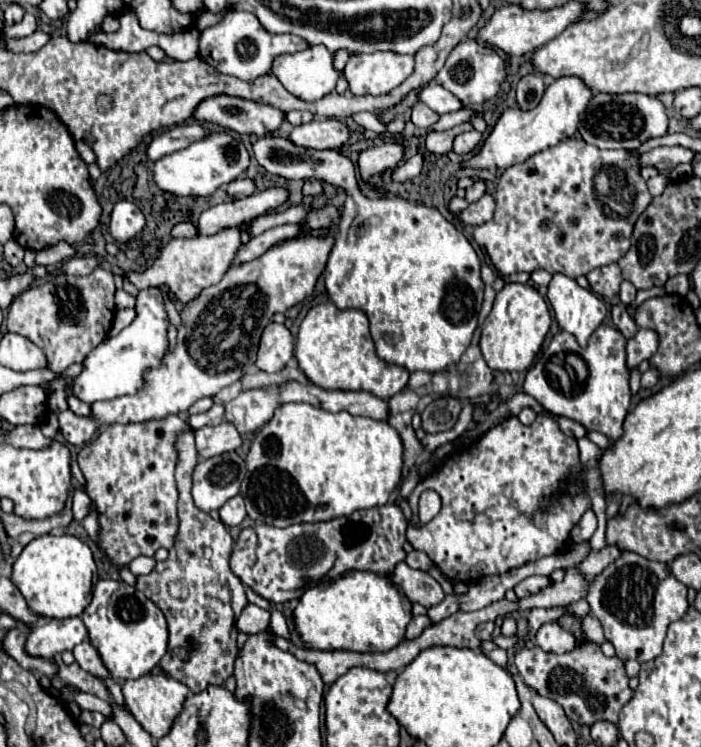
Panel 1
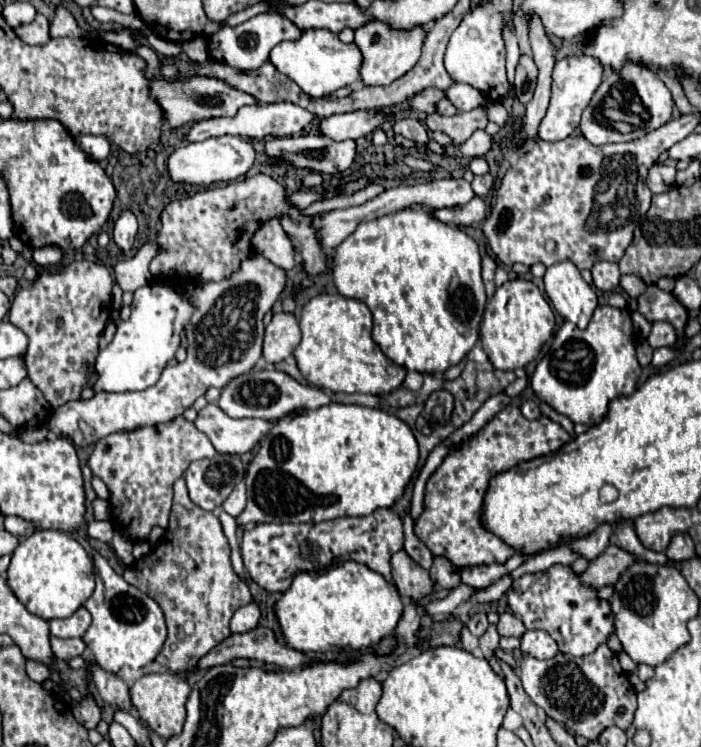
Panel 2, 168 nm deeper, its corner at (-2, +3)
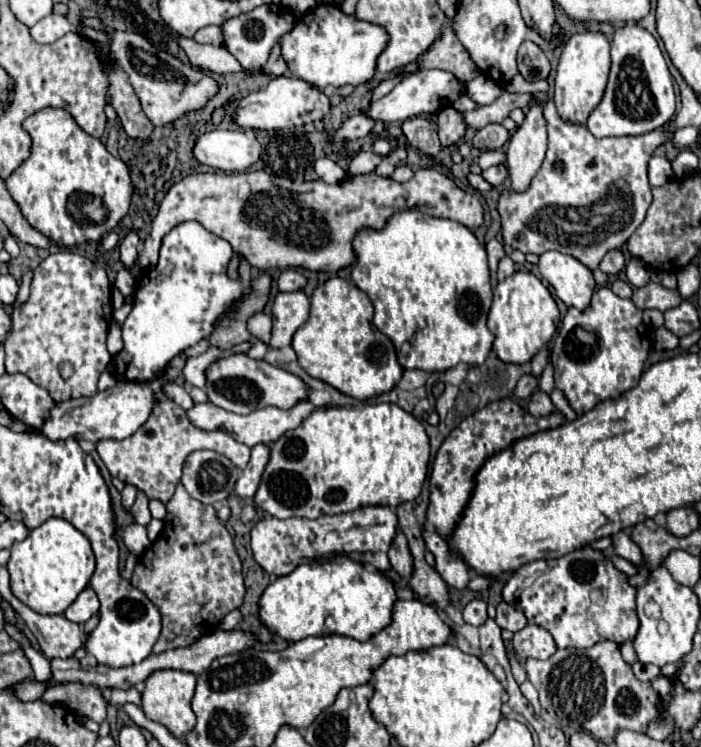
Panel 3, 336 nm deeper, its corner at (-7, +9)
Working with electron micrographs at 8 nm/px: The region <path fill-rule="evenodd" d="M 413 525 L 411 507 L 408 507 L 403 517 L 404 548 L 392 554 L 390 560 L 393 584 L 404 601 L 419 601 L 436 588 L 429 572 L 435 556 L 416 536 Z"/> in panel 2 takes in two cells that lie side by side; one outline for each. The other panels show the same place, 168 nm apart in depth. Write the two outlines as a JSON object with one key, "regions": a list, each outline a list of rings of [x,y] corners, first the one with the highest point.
{"regions":[[[[411,507],[407,508],[406,513],[403,517],[403,528],[404,528],[404,548],[406,554],[425,568],[429,570],[434,561],[434,555],[430,552],[430,549],[420,541],[416,533],[413,530],[414,519],[411,516]]],[[[405,550],[392,554],[390,565],[393,584],[404,601],[419,601],[435,590],[429,570],[414,562]]]]}

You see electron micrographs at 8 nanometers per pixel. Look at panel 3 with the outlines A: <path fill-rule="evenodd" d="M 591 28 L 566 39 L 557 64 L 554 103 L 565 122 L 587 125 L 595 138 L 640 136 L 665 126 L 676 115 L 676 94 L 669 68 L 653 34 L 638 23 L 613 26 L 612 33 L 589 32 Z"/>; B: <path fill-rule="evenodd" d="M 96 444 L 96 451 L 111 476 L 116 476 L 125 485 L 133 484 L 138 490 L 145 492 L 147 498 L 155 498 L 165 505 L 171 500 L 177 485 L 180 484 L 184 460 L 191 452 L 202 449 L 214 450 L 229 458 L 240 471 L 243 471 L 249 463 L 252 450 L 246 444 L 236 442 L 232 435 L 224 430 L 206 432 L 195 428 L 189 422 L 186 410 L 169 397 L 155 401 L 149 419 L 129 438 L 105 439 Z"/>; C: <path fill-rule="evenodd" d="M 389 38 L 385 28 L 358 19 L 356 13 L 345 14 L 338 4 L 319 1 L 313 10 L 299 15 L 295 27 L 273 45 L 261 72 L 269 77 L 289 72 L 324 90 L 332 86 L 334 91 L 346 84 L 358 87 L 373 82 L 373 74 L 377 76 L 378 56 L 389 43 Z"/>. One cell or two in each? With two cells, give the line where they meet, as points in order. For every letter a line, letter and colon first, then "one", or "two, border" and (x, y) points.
A: two, border (610, 36), (609, 57), (611, 62), (607, 82), (600, 101), (585, 120), (586, 124)
B: one
C: two, border (279, 42), (282, 58), (289, 71)

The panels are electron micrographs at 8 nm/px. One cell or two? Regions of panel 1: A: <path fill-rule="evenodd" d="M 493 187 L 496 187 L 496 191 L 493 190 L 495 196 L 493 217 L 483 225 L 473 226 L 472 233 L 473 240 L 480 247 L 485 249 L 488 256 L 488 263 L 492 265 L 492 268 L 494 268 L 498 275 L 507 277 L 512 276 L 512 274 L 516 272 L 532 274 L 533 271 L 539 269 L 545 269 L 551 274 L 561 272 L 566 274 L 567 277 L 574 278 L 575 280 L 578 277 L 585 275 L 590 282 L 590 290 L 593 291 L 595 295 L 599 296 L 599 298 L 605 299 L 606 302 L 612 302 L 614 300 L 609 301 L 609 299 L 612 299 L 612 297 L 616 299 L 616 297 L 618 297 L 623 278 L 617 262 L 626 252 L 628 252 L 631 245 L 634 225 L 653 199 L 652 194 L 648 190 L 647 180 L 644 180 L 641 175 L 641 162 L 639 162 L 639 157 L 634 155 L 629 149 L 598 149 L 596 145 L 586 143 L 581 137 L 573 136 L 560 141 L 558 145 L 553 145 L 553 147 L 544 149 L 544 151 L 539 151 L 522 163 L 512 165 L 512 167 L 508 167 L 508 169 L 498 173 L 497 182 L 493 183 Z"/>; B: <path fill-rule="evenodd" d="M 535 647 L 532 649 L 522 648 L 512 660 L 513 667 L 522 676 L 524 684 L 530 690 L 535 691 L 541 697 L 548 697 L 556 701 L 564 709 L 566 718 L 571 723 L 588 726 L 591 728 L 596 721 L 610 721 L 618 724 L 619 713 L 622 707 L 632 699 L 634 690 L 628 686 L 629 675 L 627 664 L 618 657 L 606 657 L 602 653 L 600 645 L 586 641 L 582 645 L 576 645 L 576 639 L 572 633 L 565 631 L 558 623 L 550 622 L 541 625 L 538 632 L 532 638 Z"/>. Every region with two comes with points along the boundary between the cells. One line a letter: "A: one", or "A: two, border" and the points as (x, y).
A: two, border (616, 262), (592, 268), (585, 275)
B: two, border (536, 646), (543, 651), (555, 652), (557, 654), (568, 652), (577, 647)

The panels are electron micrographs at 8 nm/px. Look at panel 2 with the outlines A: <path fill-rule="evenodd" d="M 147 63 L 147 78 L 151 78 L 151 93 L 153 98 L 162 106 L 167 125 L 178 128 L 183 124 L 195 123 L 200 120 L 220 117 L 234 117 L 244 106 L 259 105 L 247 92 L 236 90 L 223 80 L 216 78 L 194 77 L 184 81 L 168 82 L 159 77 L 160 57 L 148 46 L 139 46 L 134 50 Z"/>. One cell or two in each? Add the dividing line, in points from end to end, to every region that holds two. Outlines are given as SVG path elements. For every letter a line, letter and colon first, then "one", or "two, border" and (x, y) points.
A: one

